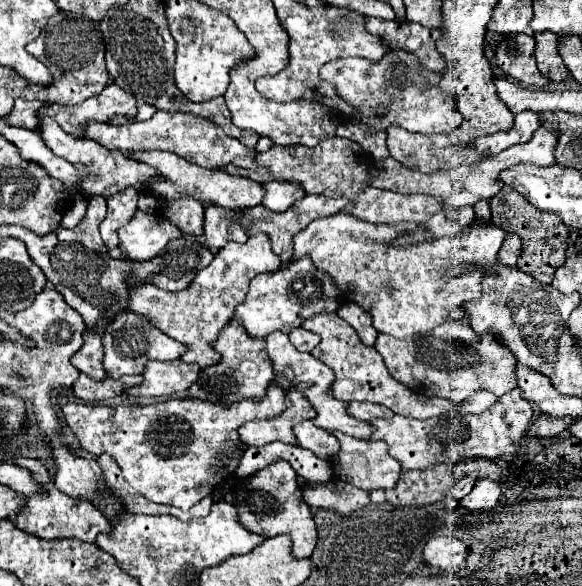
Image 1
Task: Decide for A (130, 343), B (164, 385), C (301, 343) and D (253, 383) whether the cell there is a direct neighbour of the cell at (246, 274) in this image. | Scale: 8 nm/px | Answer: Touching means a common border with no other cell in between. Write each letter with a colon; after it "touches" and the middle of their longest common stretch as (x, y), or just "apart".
A: touches (159, 329)
B: touches (190, 362)
C: apart
D: touches (215, 349)

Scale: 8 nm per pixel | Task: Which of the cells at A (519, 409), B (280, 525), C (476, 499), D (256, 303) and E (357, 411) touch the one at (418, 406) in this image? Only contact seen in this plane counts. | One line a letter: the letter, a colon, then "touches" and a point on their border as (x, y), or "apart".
A: touches (423, 418)
B: apart
C: apart
D: touches (317, 313)
E: touches (374, 403)

